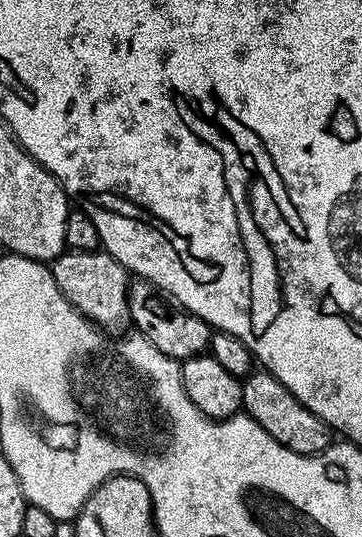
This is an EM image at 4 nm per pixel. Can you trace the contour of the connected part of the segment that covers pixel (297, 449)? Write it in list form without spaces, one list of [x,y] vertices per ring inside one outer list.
[[[255,369],[242,380],[242,385],[242,410],[257,421],[273,441],[285,445],[285,449],[293,449],[293,453],[298,455],[320,455],[331,446],[333,432],[327,423],[321,421],[317,413],[309,413],[309,409],[305,409],[305,405],[301,405],[301,401],[297,401],[297,397],[293,397],[293,393],[289,393],[289,389],[285,389],[285,385],[281,385],[271,372]]]

